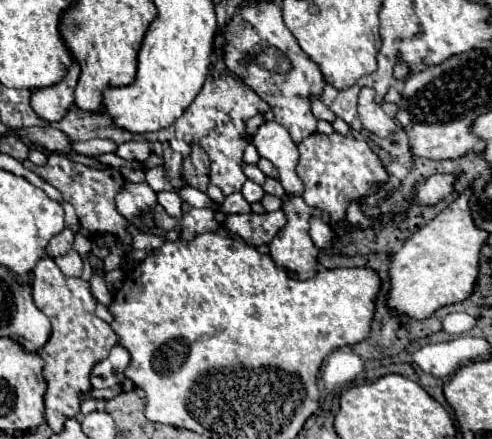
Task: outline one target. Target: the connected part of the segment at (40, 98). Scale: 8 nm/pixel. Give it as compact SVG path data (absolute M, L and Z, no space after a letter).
M74 61L70 73L60 83L52 87L34 89L30 97L30 105L34 113L48 123L60 121L68 113L68 109L74 105L74 89L76 89L78 77L80 77L80 67Z

